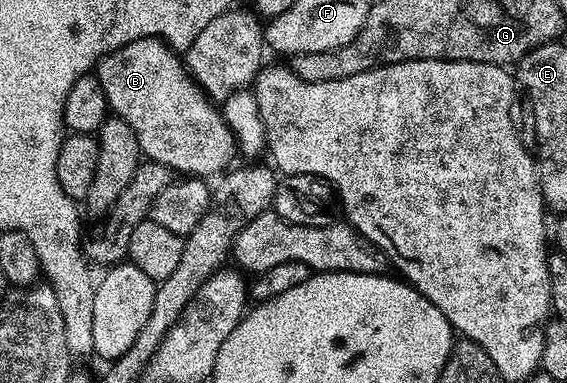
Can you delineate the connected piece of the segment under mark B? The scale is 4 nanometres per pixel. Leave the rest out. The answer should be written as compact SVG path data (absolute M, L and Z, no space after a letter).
M149 36L128 42L126 48L117 48L98 61L96 75L106 95L107 109L132 126L147 161L163 164L175 173L194 178L211 178L232 164L230 162L236 156L236 145L230 127L221 116L221 111L195 83L183 57L165 40Z

